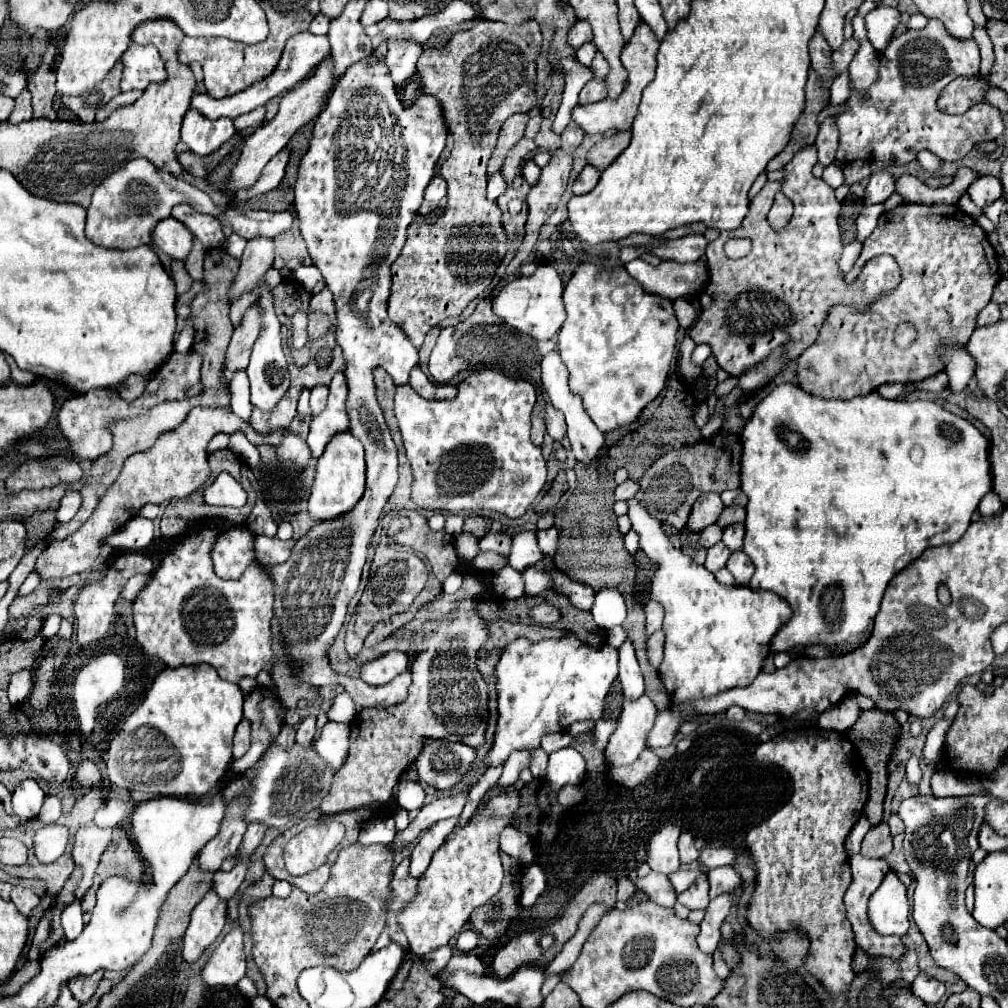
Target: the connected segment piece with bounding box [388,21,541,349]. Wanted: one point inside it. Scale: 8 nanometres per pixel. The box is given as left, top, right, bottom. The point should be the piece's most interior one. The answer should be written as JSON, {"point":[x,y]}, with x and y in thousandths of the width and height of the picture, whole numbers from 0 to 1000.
{"point":[480,74]}

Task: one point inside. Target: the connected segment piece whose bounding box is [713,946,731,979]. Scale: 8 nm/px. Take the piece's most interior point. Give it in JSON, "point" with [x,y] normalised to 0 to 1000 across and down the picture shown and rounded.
{"point":[715,961]}

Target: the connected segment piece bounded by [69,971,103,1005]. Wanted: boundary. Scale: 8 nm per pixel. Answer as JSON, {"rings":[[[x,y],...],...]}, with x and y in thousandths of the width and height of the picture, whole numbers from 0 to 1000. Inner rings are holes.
{"rings":[[[96,963],[96,965],[88,967],[88,969],[78,969],[78,971],[70,973],[68,981],[70,981],[72,989],[74,989],[80,997],[82,997],[82,995],[86,995],[86,993],[94,987],[96,977],[98,977],[98,973],[100,973],[100,969],[102,969],[102,963]]]}

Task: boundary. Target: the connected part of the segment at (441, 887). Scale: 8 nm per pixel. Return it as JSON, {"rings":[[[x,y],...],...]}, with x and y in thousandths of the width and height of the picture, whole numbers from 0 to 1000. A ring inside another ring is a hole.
{"rings":[[[503,781],[501,789],[493,789],[485,793],[485,797],[473,807],[473,811],[469,811],[449,832],[439,836],[439,840],[430,848],[428,858],[416,872],[412,892],[408,892],[408,896],[404,896],[404,900],[400,900],[400,904],[394,908],[394,916],[398,924],[404,928],[404,934],[412,947],[424,947],[426,943],[432,943],[438,938],[443,938],[447,930],[457,926],[469,902],[483,896],[483,892],[487,892],[497,882],[499,860],[497,860],[497,850],[495,850],[495,826],[503,818],[507,818],[507,811],[513,805],[513,801],[515,801],[515,787],[509,781]]]}

